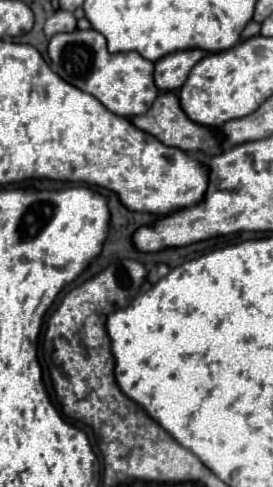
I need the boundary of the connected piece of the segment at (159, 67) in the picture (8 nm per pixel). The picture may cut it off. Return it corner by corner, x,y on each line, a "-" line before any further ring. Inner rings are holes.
185,49
185,51
175,51
159,59
155,63
155,85
161,91
179,89
185,83
191,67
205,55
207,51
203,49

